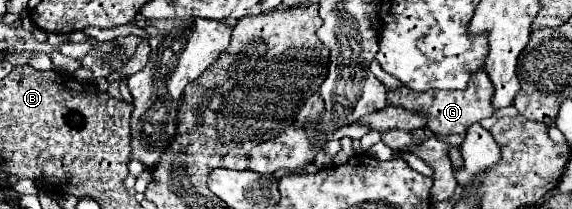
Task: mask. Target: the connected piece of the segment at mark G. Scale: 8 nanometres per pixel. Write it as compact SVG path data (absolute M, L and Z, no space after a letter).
M477 70L471 80L469 80L469 86L465 90L439 90L439 92L423 92L423 94L417 94L413 90L407 90L407 86L401 86L399 90L395 92L389 92L387 94L387 102L391 106L403 106L403 108L413 108L413 110L423 110L427 116L429 116L429 122L427 122L427 128L431 132L439 132L443 136L447 134L463 134L467 132L467 128L483 118L491 118L495 114L495 108L491 104L491 98L493 98L493 84L489 80L489 76L483 72L483 70Z

